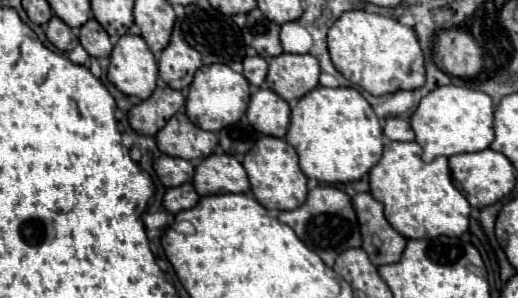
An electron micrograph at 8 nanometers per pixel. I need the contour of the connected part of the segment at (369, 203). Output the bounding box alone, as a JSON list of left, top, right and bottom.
[353,193,407,265]

